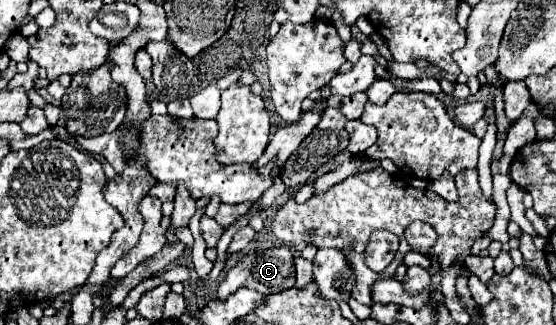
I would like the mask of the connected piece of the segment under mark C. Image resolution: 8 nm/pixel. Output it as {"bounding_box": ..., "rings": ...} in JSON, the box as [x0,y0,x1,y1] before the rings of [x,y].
{"bounding_box":[217,248,295,300],"rings":[[[271,248],[271,250],[255,250],[249,252],[237,266],[233,266],[225,280],[221,282],[219,290],[217,290],[217,298],[225,300],[229,294],[233,294],[237,288],[251,288],[257,290],[259,294],[275,294],[275,292],[283,292],[287,288],[295,286],[295,266],[293,266],[293,254],[289,248]]]}

